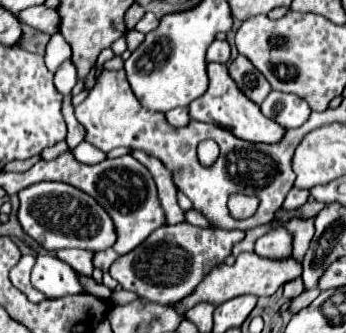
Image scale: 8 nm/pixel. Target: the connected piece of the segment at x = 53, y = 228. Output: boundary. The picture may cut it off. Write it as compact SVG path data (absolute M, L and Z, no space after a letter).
M43 181L25 187L19 193L17 219L23 231L47 251L59 251L69 247L103 251L115 243L115 229L109 215L99 207L95 199L67 183Z

